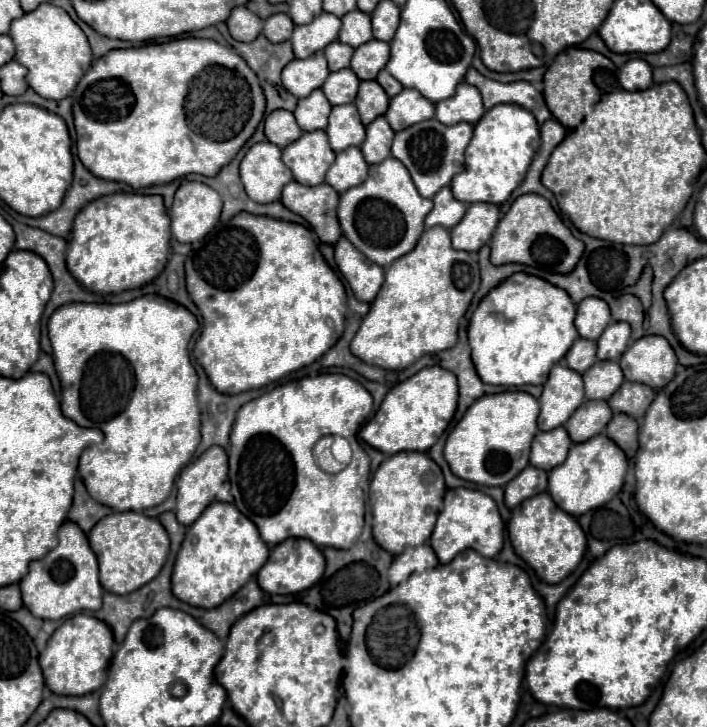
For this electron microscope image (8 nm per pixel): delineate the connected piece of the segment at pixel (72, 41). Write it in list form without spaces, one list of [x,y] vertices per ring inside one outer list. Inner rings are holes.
[[[40,4],[36,10],[14,20],[10,38],[16,46],[16,60],[28,68],[28,86],[42,98],[68,98],[92,64],[92,50],[86,34],[66,10],[54,4]]]

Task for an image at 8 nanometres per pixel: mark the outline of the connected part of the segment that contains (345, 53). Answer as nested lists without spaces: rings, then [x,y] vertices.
[[[332,42],[330,46],[326,46],[324,50],[324,56],[328,60],[328,66],[330,66],[330,72],[338,72],[342,68],[350,68],[350,58],[354,54],[354,48],[352,46],[346,46],[342,42]]]

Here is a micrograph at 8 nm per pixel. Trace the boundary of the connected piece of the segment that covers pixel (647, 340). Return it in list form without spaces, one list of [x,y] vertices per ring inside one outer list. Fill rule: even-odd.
[[[644,336],[636,340],[622,354],[618,364],[626,380],[646,384],[654,390],[662,390],[676,374],[676,354],[662,336]]]

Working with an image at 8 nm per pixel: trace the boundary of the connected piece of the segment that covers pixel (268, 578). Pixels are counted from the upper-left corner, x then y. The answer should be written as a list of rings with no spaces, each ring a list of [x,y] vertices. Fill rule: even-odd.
[[[288,538],[272,548],[268,562],[262,566],[256,578],[260,588],[268,594],[296,594],[314,586],[322,578],[324,566],[324,556],[312,542],[306,542],[306,538]]]

